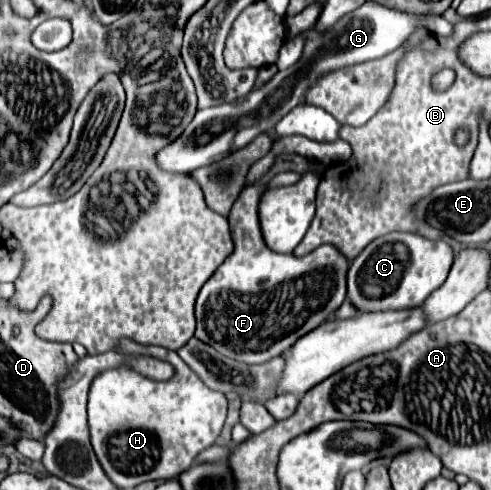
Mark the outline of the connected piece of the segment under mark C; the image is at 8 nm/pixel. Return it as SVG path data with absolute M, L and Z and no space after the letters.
M392 232L376 238L360 252L348 270L348 300L358 312L388 312L418 308L444 284L452 266L452 248L442 240L426 240L418 234Z

